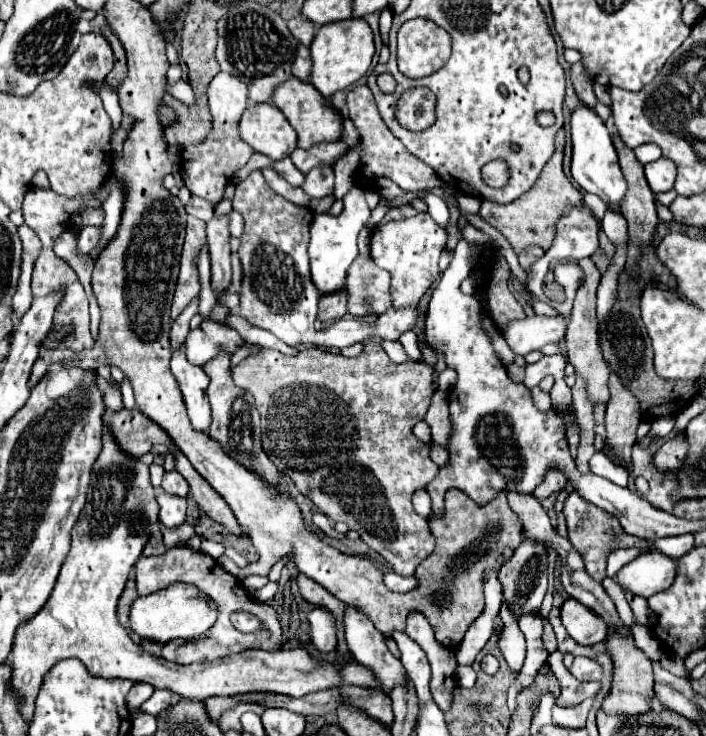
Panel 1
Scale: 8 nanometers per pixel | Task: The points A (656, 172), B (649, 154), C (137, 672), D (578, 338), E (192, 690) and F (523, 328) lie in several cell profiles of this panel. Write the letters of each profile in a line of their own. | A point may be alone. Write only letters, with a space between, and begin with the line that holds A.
A
B
C E
D
F

